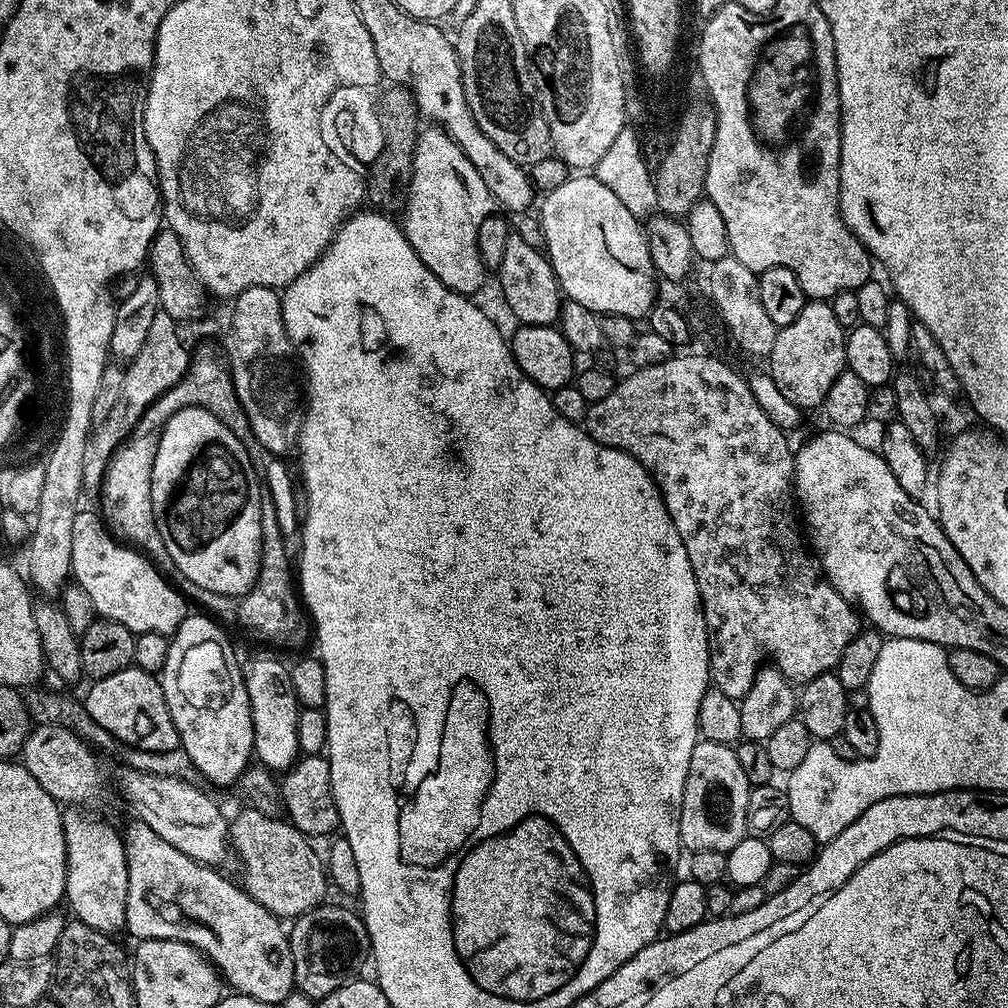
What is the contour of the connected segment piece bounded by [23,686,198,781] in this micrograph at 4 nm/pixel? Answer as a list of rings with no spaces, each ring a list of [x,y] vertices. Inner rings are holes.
[[[29,687],[23,693],[26,714],[33,725],[61,724],[61,726],[70,729],[74,735],[79,736],[81,740],[91,745],[93,749],[117,756],[123,767],[142,770],[142,774],[158,774],[162,778],[178,778],[179,780],[190,781],[197,779],[198,773],[194,762],[190,762],[190,754],[186,754],[184,748],[179,747],[174,750],[162,750],[161,752],[132,748],[129,744],[116,740],[114,734],[110,734],[110,730],[102,730],[102,726],[98,726],[98,722],[94,722],[94,718],[90,718],[86,706],[77,697],[75,700],[72,696],[63,696],[60,692],[47,692],[46,689],[40,687]]]

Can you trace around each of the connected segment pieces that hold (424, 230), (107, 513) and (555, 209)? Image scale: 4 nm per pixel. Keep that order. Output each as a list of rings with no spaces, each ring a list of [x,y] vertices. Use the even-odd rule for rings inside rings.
[[[428,126],[416,138],[414,158],[412,159],[412,181],[408,187],[408,198],[403,205],[404,220],[402,227],[408,241],[414,246],[418,258],[434,273],[443,284],[458,294],[472,298],[484,284],[486,269],[478,254],[478,226],[482,226],[482,218],[493,215],[494,201],[490,190],[486,190],[486,182],[474,170],[470,158],[462,154],[462,150],[441,129]]]
[[[146,430],[142,434],[132,434],[117,448],[116,453],[108,460],[104,482],[98,489],[100,495],[98,512],[104,521],[104,527],[112,533],[114,539],[147,556],[177,592],[187,597],[191,603],[193,600],[198,604],[209,600],[210,594],[202,590],[202,586],[190,583],[178,570],[178,566],[174,566],[154,518],[154,502],[150,498],[150,474],[154,470],[154,456],[158,454],[159,441],[160,430]]]
[[[572,174],[542,200],[538,219],[543,232],[543,247],[560,283],[561,293],[569,300],[582,302],[582,306],[597,314],[622,314],[635,321],[647,317],[658,300],[658,275],[651,262],[645,229],[641,221],[618,202],[618,194],[614,194],[610,186],[602,186],[595,175]]]

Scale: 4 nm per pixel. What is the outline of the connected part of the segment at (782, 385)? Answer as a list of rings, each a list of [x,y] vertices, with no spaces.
[[[808,300],[802,306],[802,314],[798,314],[798,318],[794,318],[794,322],[790,322],[785,328],[777,331],[774,338],[774,350],[770,350],[770,354],[766,358],[766,370],[774,378],[774,383],[778,386],[778,390],[782,390],[782,394],[790,402],[794,402],[794,406],[798,406],[802,410],[808,408],[819,409],[824,403],[826,394],[830,394],[830,386],[834,386],[834,378],[838,378],[838,374],[845,371],[846,350],[844,349],[844,337],[846,329],[838,322],[838,318],[834,318],[834,310],[831,303],[823,300]]]

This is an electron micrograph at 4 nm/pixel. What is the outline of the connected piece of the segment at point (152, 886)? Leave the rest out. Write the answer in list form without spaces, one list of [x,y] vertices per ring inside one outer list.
[[[132,818],[122,828],[122,839],[126,850],[128,867],[128,889],[126,890],[126,918],[124,928],[133,936],[133,941],[177,940],[197,948],[220,973],[223,983],[241,996],[249,996],[258,1002],[278,1006],[294,990],[294,958],[288,941],[289,933],[278,917],[266,906],[254,902],[239,883],[234,884],[215,867],[199,864],[194,858],[174,850],[166,838],[158,838],[146,822]]]

